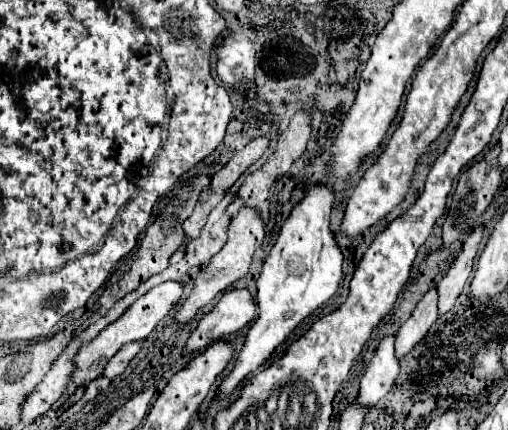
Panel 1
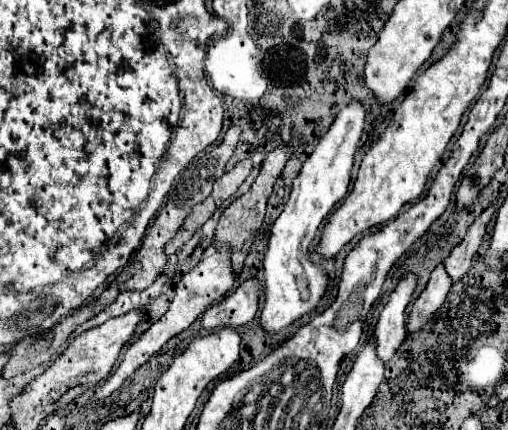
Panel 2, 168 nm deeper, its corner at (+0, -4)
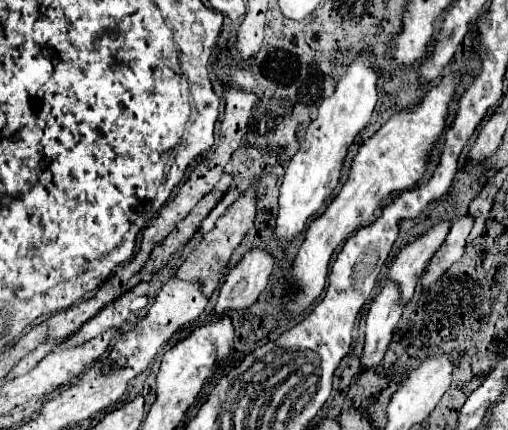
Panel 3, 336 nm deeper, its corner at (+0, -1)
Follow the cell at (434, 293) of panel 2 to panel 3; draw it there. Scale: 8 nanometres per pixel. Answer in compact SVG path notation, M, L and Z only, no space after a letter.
M469 213L459 217L453 223L453 227L445 239L445 245L441 247L441 251L437 251L437 255L433 255L433 259L427 265L425 275L421 277L423 289L429 289L453 263L457 263L461 259L467 235L471 233L471 227L473 227L473 217Z

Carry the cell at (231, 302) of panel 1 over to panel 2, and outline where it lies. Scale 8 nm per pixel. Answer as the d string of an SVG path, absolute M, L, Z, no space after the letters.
M251 278L245 280L235 292L231 292L225 300L211 306L203 318L203 330L215 330L223 326L243 326L251 322L257 314L259 302L259 280Z

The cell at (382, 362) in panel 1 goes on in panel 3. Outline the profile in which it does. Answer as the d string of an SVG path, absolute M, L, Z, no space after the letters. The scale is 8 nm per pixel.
M449 221L435 223L427 233L417 235L415 241L407 243L401 249L401 253L395 257L391 271L389 271L389 279L397 281L401 287L401 305L405 305L413 297L417 279L423 275L429 259L445 243L449 229L451 229Z

